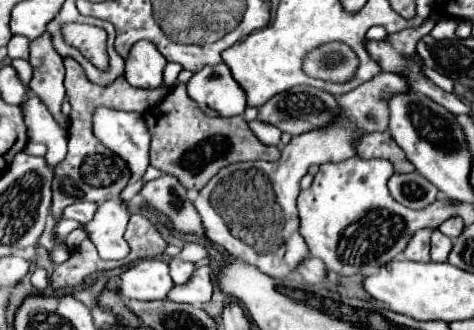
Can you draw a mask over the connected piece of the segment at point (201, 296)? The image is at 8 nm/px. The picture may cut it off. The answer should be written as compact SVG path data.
M208 266L198 268L190 280L182 286L174 286L172 292L168 294L168 300L172 302L186 302L192 306L202 306L210 300L214 290L214 280L212 280L212 270Z

